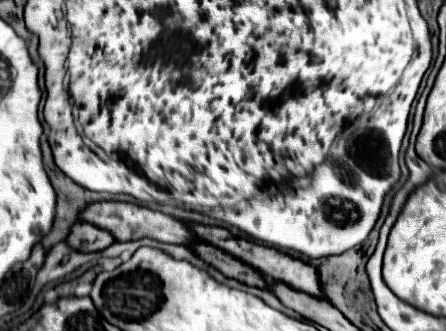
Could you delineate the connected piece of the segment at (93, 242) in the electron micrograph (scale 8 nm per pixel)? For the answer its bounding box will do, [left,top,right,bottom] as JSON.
[67,222,115,252]

